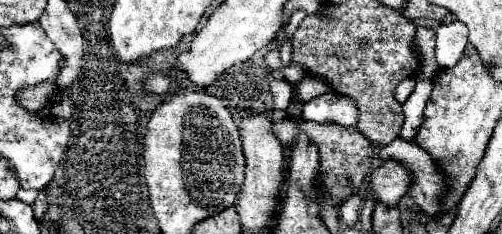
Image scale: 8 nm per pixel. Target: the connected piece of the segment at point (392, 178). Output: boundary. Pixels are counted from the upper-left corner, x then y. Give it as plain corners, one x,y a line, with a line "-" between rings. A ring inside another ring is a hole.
396,161
382,163
370,177
370,193
376,203
384,203
388,207
394,207
400,197
408,191
412,175
408,175
408,169

